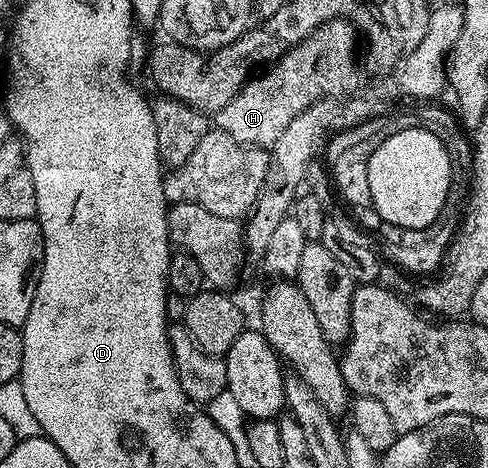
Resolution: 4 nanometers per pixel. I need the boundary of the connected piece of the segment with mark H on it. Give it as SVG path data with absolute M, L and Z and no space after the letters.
M342 17L323 24L302 43L292 44L268 68L266 75L250 78L241 92L222 111L216 112L216 130L227 133L246 148L272 149L291 121L311 105L325 101L325 91L345 91L345 71L349 71L349 63L359 63L357 35L358 28Z

